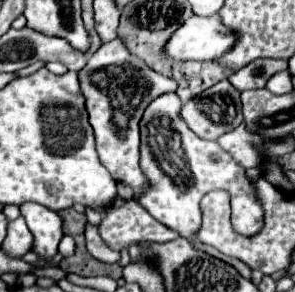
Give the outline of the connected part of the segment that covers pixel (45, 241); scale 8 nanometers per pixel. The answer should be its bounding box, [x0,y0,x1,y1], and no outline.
[20,203,64,261]

